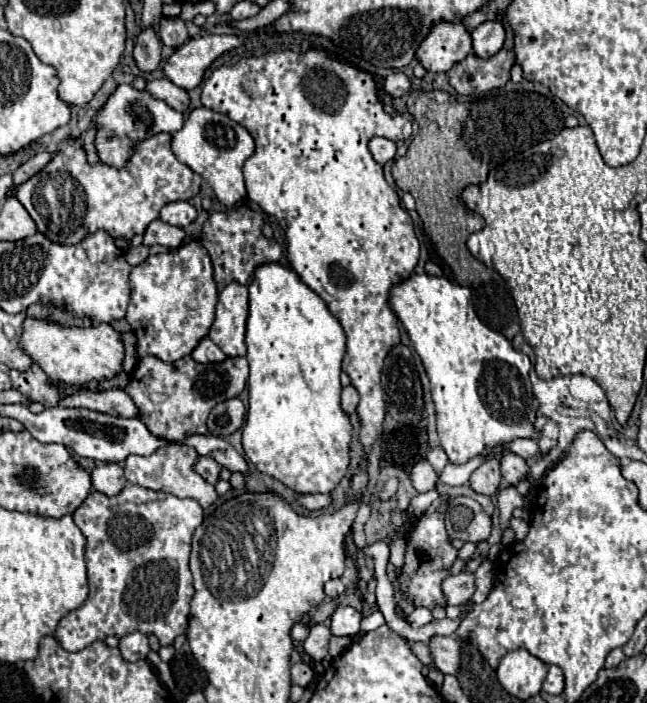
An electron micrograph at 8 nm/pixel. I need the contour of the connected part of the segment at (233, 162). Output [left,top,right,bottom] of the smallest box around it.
[171,107,255,205]

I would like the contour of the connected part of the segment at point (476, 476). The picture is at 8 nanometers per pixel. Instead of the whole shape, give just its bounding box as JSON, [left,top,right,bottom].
[469,457,501,497]

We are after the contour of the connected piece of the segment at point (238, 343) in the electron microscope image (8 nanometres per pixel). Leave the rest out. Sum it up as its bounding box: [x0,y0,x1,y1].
[209,283,249,357]

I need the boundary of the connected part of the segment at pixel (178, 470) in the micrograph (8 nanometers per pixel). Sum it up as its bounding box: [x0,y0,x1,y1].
[123,443,219,509]

